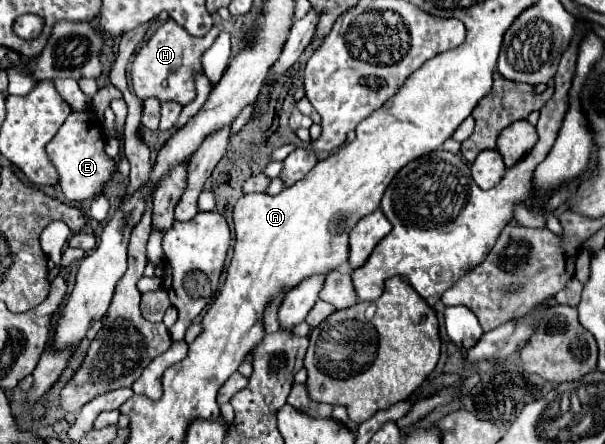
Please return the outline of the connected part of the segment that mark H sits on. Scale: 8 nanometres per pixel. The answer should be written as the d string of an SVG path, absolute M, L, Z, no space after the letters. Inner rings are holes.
M168 18L160 28L154 30L150 40L138 50L138 54L132 62L132 86L134 86L136 96L140 100L154 96L158 100L174 100L174 102L186 106L194 98L192 70L202 70L200 68L200 56L212 46L218 32L220 30L214 26L202 38L194 38L178 22ZM164 80L168 82L166 88L162 86Z

